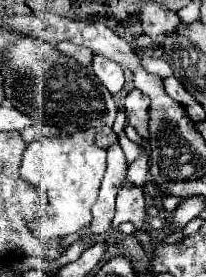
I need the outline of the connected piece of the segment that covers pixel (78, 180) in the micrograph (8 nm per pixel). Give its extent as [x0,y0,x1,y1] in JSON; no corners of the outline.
[20,130,106,240]

